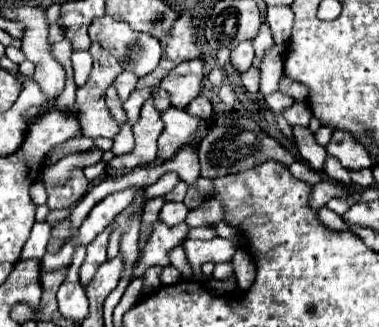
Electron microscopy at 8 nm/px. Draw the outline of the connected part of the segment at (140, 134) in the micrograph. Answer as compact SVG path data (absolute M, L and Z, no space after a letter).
M148 99L140 111L138 123L134 125L134 139L136 139L134 151L128 155L114 157L110 161L110 167L134 169L134 167L152 163L156 159L156 141L162 135L162 129L164 129L162 117L160 117L158 109L154 107L152 99Z

